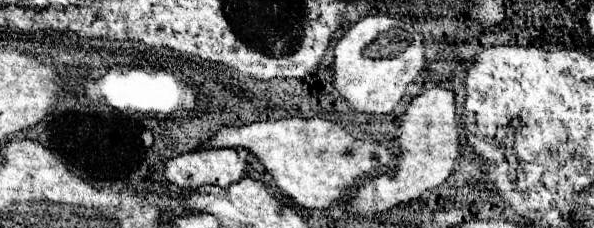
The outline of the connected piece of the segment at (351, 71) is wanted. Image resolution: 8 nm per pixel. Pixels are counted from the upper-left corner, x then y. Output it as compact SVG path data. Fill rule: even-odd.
M367 16L351 26L335 44L333 84L335 90L359 112L389 114L401 102L407 86L425 68L423 34L403 30L401 18Z

